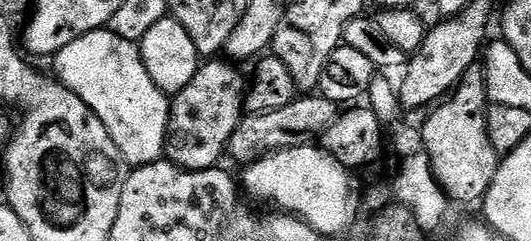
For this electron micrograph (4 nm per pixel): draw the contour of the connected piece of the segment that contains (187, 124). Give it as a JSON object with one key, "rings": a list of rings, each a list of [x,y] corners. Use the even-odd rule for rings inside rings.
{"rings":[[[226,58],[207,59],[199,63],[192,82],[173,95],[168,129],[171,152],[168,156],[177,166],[193,171],[195,166],[217,165],[218,159],[227,155],[230,139],[242,121],[244,105],[248,100],[248,80],[242,77],[238,68],[241,67]]]}

